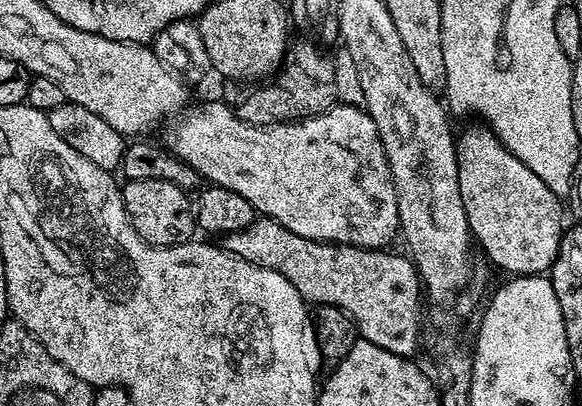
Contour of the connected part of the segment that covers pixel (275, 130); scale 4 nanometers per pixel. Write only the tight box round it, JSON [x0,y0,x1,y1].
[166,100,400,250]

